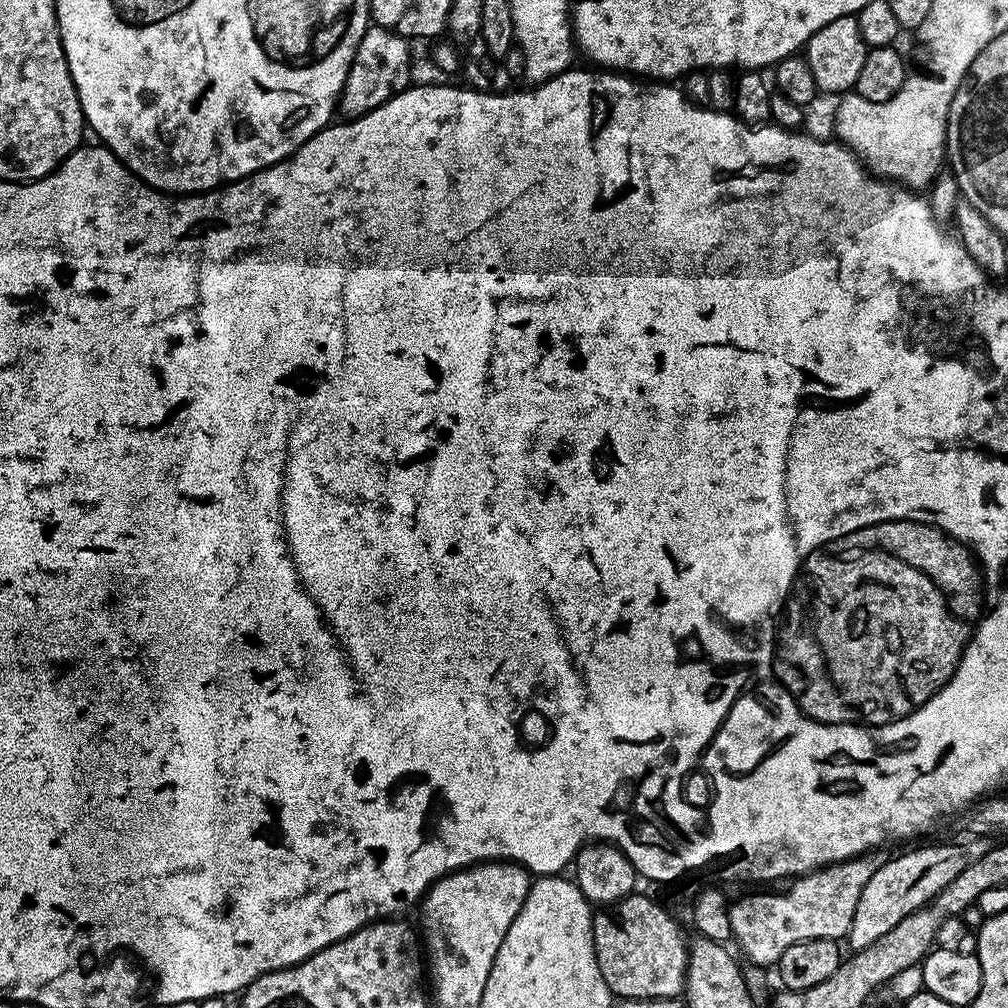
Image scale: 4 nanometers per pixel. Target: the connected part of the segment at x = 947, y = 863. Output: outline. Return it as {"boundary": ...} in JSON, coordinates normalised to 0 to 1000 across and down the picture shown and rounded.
{"boundary":[[[983,828],[957,833],[957,837],[921,837],[918,841],[905,841],[894,849],[881,851],[855,882],[855,889],[851,892],[839,930],[842,941],[854,944],[859,938],[863,938],[863,935],[871,935],[871,931],[887,923],[887,919],[891,919],[895,911],[907,907],[918,897],[925,896],[932,885],[938,883],[938,879],[942,879],[942,875],[946,875],[946,871],[950,871],[950,867],[954,867],[958,859],[962,859],[962,855],[970,855],[974,847],[986,840]]]}

